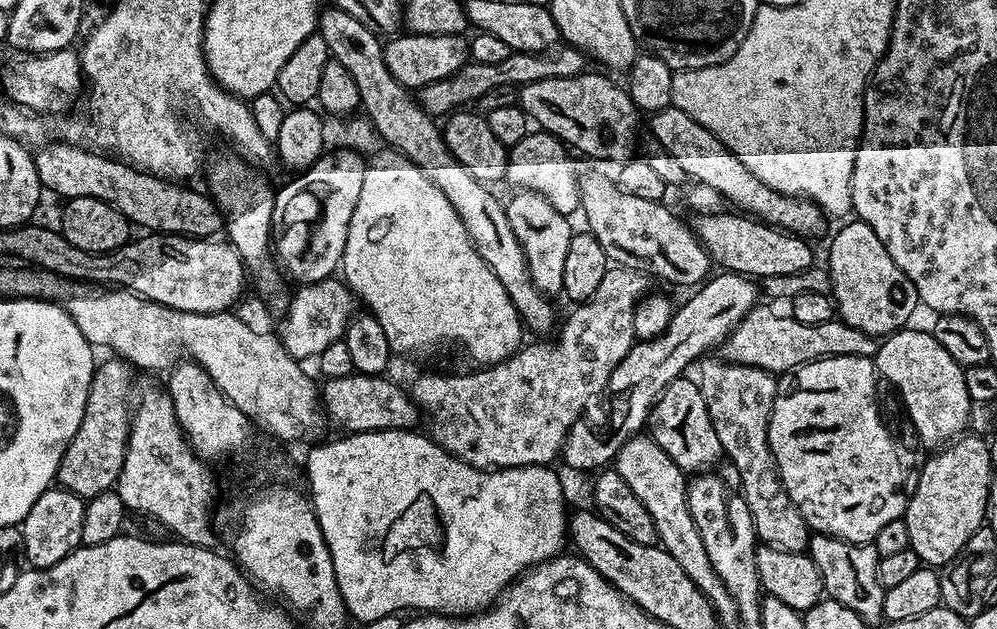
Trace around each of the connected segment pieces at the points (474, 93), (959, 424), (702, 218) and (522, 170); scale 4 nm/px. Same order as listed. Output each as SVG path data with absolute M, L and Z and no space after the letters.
M556 46L541 53L512 51L502 62L464 64L454 75L419 89L418 101L430 116L440 118L469 105L466 104L468 102L470 104L477 102L488 90L496 86L506 84L523 86L538 82L540 79L550 79L553 76L576 76L585 71L584 63L586 63L584 53L571 46Z
M905 326L879 341L874 357L877 373L896 387L916 432L924 444L939 449L953 438L959 437L968 424L968 415L974 411L970 394L966 390L964 368L942 350L931 331L919 332Z
M695 213L691 217L693 220L690 220L693 233L717 267L756 280L765 280L782 274L796 274L815 263L816 258L807 239L786 233L749 215L733 213Z
M532 130L529 131L526 138L522 138L522 142L518 142L518 146L507 149L507 154L506 184L509 184L509 189L542 194L542 198L546 198L546 202L550 202L550 206L554 206L554 210L558 210L558 214L563 216L571 217L573 215L572 211L575 210L576 212L580 208L579 179L576 164L568 157L568 154L570 154L569 149L559 137L547 131Z

